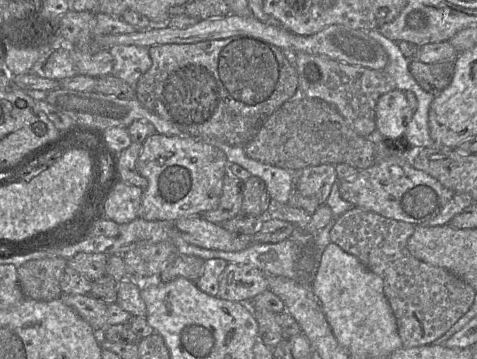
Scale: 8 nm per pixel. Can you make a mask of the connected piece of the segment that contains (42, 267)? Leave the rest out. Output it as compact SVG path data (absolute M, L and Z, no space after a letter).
M62 257L30 260L17 268L17 277L25 298L51 301L62 296L60 280L67 267Z

